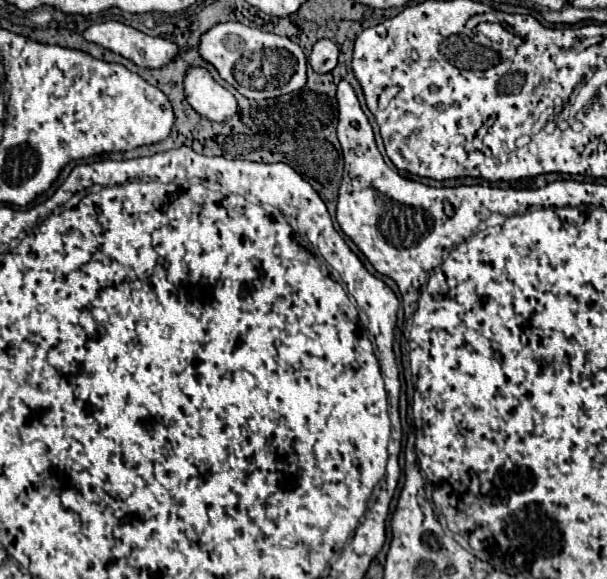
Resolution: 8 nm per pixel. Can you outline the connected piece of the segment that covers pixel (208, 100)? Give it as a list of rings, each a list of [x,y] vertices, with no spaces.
[[[204,67],[188,69],[184,87],[192,109],[210,121],[226,121],[238,111],[234,95],[220,87]]]

